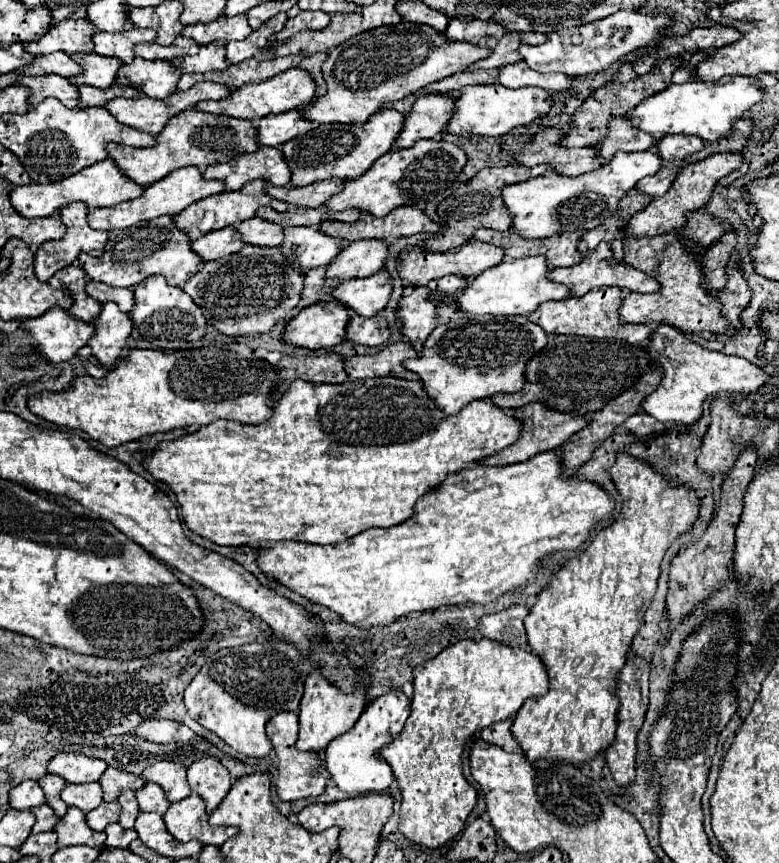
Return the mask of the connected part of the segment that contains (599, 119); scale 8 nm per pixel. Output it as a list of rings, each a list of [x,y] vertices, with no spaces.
[[[673,56],[673,58],[663,58],[649,74],[645,76],[639,76],[635,80],[629,80],[629,82],[621,82],[621,84],[607,84],[599,90],[595,90],[595,94],[591,98],[587,98],[579,110],[575,112],[575,120],[571,122],[569,130],[567,130],[567,136],[565,140],[561,142],[563,146],[595,146],[599,142],[605,140],[605,134],[607,134],[607,128],[609,128],[609,122],[617,116],[627,116],[633,112],[633,108],[637,104],[641,104],[645,98],[665,90],[669,84],[671,84],[671,76],[677,68],[681,68],[685,62],[681,56]]]

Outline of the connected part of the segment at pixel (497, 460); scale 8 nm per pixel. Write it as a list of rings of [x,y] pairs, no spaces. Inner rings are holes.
[[[533,402],[533,404],[527,404],[523,408],[517,408],[515,416],[519,420],[523,420],[523,424],[525,424],[523,432],[521,432],[521,438],[515,444],[511,444],[509,448],[485,458],[483,464],[487,464],[487,466],[507,466],[507,464],[515,464],[515,462],[525,462],[527,458],[531,458],[539,452],[557,450],[565,442],[569,442],[569,438],[575,432],[585,428],[585,424],[589,424],[589,418],[591,418],[591,416],[573,416],[573,414],[567,414],[567,412],[561,412],[561,410],[553,410],[551,406],[545,406],[541,402]]]

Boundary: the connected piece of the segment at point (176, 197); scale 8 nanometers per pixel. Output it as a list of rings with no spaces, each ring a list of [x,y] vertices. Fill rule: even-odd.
[[[187,166],[187,168],[181,168],[165,178],[161,178],[159,182],[151,184],[145,188],[145,192],[135,198],[135,200],[127,200],[127,202],[121,202],[117,206],[109,206],[109,208],[95,208],[89,212],[89,226],[95,228],[95,230],[117,230],[117,228],[129,228],[129,226],[135,226],[143,220],[153,220],[157,216],[163,216],[163,214],[169,214],[169,216],[175,216],[179,214],[181,210],[185,210],[187,206],[191,206],[193,202],[201,200],[201,198],[207,198],[211,194],[219,194],[225,190],[225,184],[221,180],[205,180],[201,170],[199,168],[193,168],[193,166]]]

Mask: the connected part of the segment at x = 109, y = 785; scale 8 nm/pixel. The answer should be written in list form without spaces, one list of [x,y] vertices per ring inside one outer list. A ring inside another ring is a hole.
[[[107,768],[105,774],[99,778],[99,784],[103,788],[103,800],[105,802],[113,802],[117,800],[117,796],[121,796],[123,792],[127,790],[137,790],[145,784],[145,780],[133,776],[133,774],[127,774],[127,772],[121,772],[121,770],[115,770],[115,768]]]

